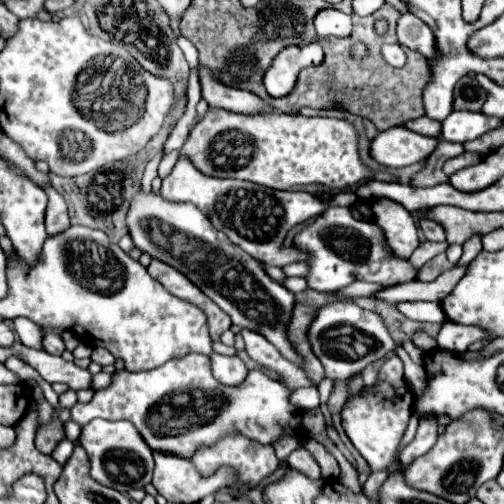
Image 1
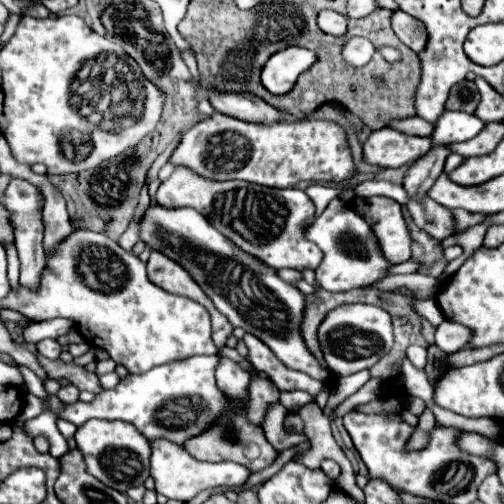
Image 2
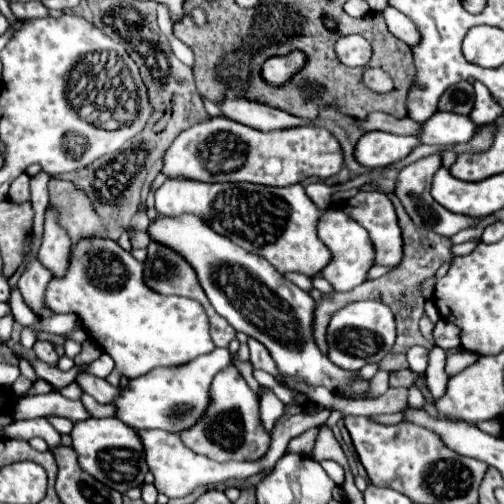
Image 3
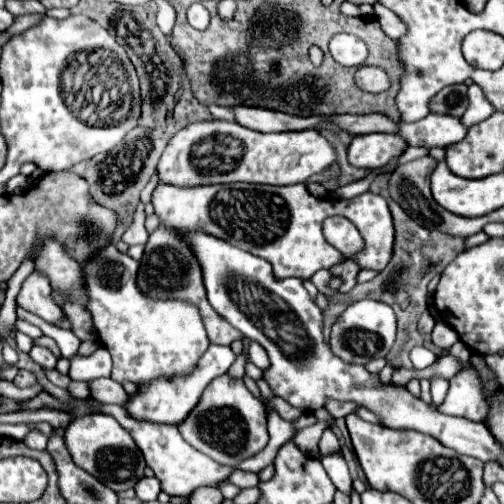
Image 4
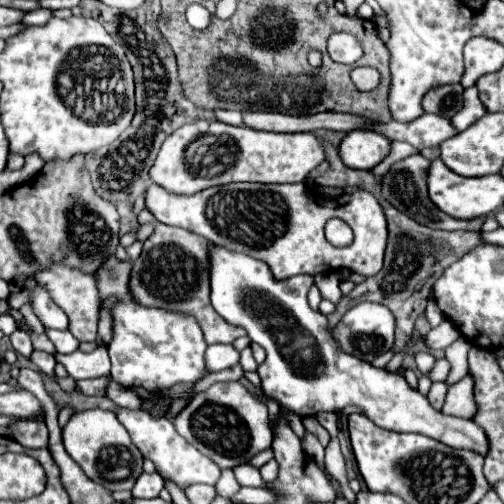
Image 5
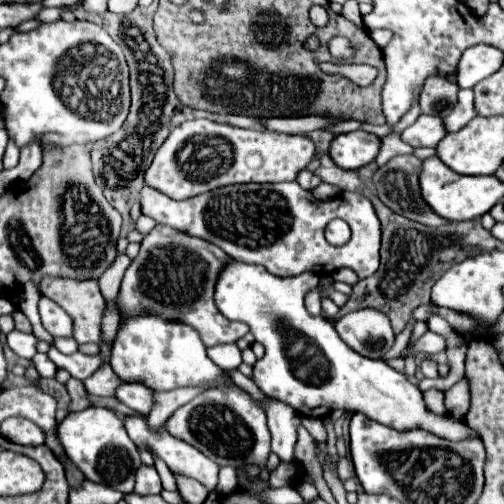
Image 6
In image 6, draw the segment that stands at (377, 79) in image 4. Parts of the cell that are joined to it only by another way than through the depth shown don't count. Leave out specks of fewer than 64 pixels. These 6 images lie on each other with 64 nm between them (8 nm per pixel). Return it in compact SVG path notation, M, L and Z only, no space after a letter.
M320 64L320 68L326 72L340 72L358 86L370 86L378 75L376 68L366 64Z

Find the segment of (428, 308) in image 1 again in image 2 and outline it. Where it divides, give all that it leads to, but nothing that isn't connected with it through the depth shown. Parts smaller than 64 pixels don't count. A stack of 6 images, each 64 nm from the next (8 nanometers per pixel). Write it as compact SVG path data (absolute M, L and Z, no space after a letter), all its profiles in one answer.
M428 298L428 300L414 300L412 310L414 310L420 318L428 320L428 322L434 324L434 326L438 326L438 324L444 322L444 314L440 312L440 306L436 304L434 298Z

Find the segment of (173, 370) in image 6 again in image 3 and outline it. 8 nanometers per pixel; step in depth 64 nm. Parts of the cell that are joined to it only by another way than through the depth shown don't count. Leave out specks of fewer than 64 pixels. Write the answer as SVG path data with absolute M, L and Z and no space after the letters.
M92 236L88 240L78 240L70 252L70 266L62 278L52 278L48 282L44 304L52 308L54 314L76 314L90 334L90 338L110 354L116 362L116 368L106 380L117 386L123 376L138 378L148 374L152 368L158 366L178 366L194 360L196 356L212 351L215 345L210 338L210 324L204 308L196 304L196 300L182 298L182 296L162 296L152 292L144 284L144 264L138 262L130 252L122 250L114 240Z

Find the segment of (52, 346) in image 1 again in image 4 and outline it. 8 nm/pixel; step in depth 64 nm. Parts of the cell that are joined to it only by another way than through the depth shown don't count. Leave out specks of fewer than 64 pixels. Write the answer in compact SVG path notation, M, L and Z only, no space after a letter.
M36 344L32 346L30 356L32 356L42 368L54 368L56 362L58 362L58 358L56 358L48 348L44 348L44 346L36 346Z

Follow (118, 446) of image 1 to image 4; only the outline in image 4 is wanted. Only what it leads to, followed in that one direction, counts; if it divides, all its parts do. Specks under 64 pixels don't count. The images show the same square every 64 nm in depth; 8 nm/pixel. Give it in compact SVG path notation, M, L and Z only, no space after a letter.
M84 414L70 422L66 428L66 446L72 452L76 466L84 468L88 474L96 476L102 484L108 484L114 492L122 492L134 488L136 482L144 476L144 456L136 448L130 432L124 430L118 420L104 414Z

